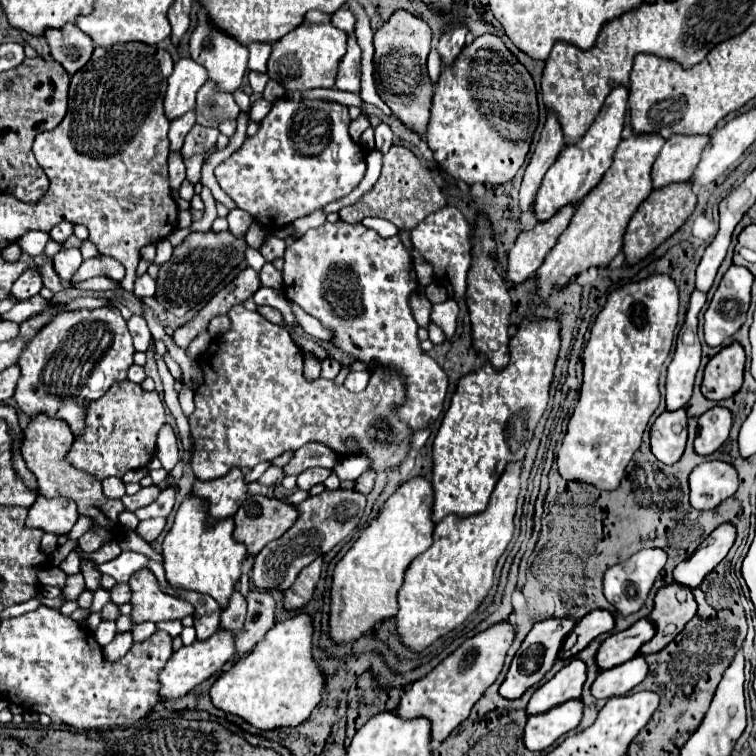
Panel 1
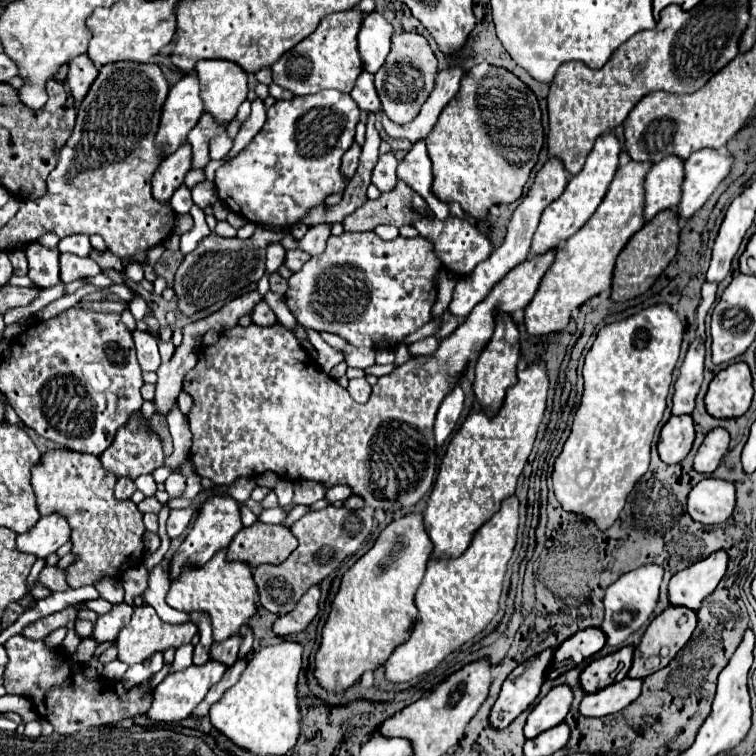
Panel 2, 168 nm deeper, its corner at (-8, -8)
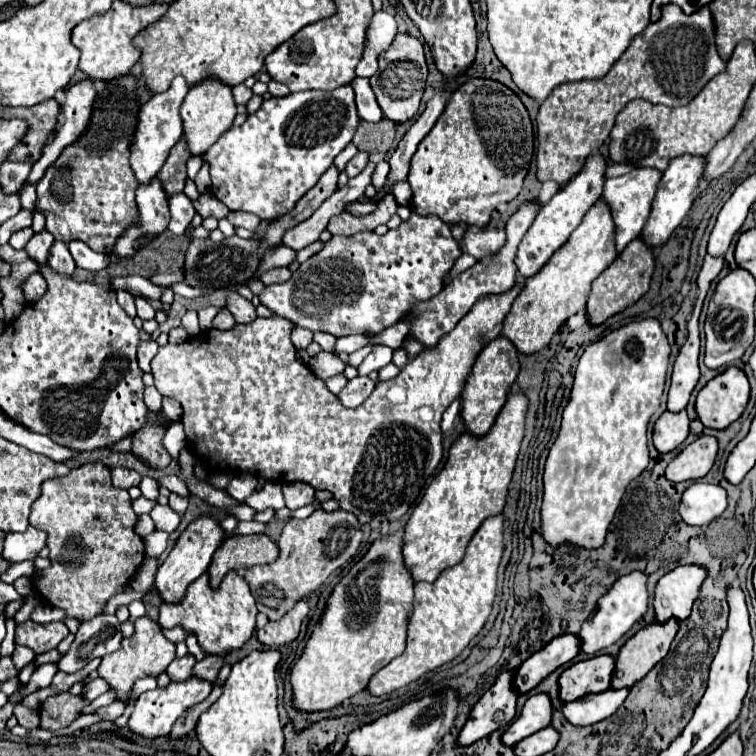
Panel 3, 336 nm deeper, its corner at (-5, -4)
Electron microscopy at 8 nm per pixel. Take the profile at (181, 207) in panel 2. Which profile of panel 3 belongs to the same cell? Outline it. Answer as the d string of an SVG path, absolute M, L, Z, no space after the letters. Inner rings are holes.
M181 192L181 194L173 194L169 198L169 210L171 210L171 220L169 220L169 226L167 230L171 230L173 234L183 234L185 228L189 226L189 222L193 220L195 216L195 210L193 210L193 204L191 200Z

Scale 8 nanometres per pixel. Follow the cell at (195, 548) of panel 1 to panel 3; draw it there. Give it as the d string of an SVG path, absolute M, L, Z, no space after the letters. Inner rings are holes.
M229 572L221 586L213 590L209 586L207 574L197 578L187 588L185 598L179 604L161 604L159 612L159 626L161 628L175 628L181 626L187 634L195 634L199 646L205 654L227 654L233 650L239 650L255 632L255 618L257 618L257 606L249 592L247 582L237 572Z

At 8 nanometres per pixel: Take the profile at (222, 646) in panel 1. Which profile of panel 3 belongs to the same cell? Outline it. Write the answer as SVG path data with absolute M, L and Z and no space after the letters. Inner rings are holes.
M189 678L185 682L171 682L167 688L155 688L149 692L143 692L137 700L135 700L135 710L129 718L129 730L133 734L139 734L143 738L159 738L159 736L167 736L175 724L175 720L189 710L191 706L203 702L211 692L211 684L199 678Z

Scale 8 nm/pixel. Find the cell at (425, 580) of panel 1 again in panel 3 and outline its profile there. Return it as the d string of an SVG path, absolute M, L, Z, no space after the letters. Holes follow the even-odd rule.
M503 516L487 518L481 528L471 538L463 562L447 568L433 584L417 582L413 614L409 616L407 626L407 648L405 652L383 666L369 682L367 690L373 696L389 694L399 690L423 674L451 662L457 658L469 642L481 632L491 614L495 600L495 584L497 584L497 566L503 554Z

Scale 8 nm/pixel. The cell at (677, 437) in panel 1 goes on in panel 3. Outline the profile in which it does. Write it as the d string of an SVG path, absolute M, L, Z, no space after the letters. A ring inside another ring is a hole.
M665 410L653 428L653 444L659 452L675 450L689 434L689 418L687 412L681 410L677 414Z

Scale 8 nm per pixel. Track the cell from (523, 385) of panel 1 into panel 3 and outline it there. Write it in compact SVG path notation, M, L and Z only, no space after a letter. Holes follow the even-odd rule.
M511 394L501 408L487 436L475 438L461 434L449 450L445 468L427 486L421 502L411 512L403 534L403 560L411 568L413 582L435 582L435 578L465 556L465 548L485 518L497 516L507 498L507 486L515 468L517 452L523 440L527 398Z

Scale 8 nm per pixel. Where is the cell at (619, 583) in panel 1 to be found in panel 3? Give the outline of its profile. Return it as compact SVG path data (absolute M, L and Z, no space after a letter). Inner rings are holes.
M631 572L627 576L621 576L613 584L613 588L603 598L599 598L597 608L593 612L593 622L585 622L581 632L577 634L581 640L581 652L595 654L595 652L615 644L647 612L649 594L647 594L645 582L647 582L647 578L643 572Z

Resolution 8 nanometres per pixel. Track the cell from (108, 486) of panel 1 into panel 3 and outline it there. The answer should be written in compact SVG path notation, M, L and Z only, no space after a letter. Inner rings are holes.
M123 466L111 468L111 478L113 478L113 486L123 488L123 490L129 490L131 486L139 486L139 482L141 482L141 474L139 472L123 468Z

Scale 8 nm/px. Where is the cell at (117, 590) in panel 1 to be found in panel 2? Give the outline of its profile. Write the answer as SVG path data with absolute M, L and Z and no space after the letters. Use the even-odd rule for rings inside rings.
M120 602L120 604L114 604L114 608L100 616L96 622L94 622L94 632L92 636L98 640L98 642L106 642L106 640L116 640L116 636L120 634L122 626L126 626L126 622L130 622L130 616L132 616L132 606L126 604L126 602Z

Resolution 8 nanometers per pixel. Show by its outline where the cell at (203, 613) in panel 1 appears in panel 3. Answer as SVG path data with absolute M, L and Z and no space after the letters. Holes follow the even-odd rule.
M183 656L183 658L175 658L169 668L167 674L171 678L171 682L183 682L191 676L191 670L195 666L195 658L193 656Z

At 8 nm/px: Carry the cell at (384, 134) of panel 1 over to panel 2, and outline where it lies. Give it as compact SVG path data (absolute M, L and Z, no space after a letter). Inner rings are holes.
M386 152L380 156L376 168L372 170L372 184L376 184L380 188L380 192L388 192L396 186L396 154L394 152Z

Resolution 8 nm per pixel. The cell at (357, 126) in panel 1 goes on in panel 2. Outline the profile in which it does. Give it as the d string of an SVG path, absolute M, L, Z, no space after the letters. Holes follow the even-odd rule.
M354 142L354 144L350 146L350 150L344 154L344 158L342 158L342 172L344 172L344 176L348 176L348 178L352 178L352 176L354 176L356 168L358 168L360 152L362 152L360 144L356 144L356 142Z

